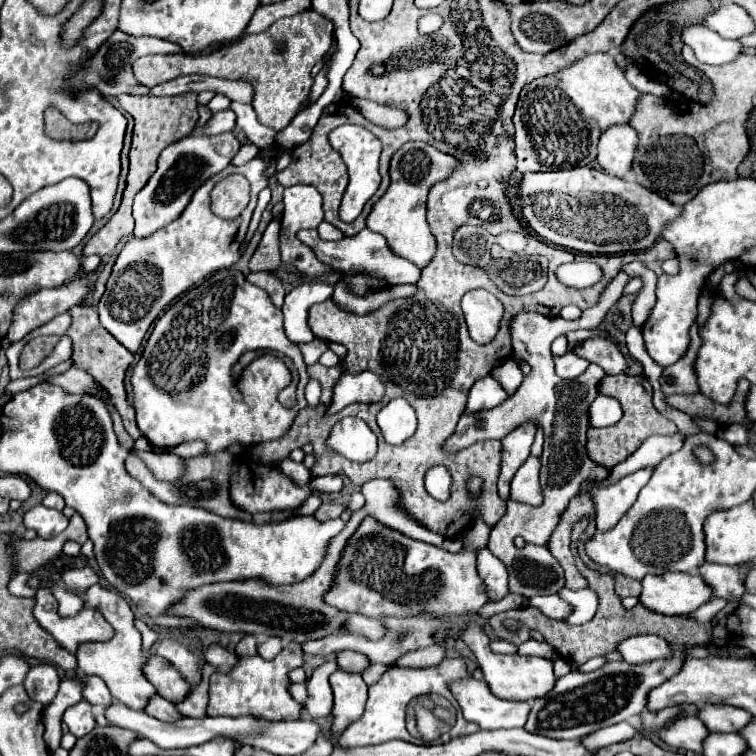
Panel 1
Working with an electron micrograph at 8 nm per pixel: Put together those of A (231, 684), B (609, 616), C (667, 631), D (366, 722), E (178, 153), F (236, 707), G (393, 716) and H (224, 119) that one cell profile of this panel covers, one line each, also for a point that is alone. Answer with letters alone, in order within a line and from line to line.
A F
B C
D G
E
H

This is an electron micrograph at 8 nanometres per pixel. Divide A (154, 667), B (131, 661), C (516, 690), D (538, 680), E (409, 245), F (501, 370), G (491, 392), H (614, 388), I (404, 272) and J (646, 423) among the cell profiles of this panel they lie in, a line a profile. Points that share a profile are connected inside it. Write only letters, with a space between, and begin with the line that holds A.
A
B
C D
E
F
G
H J
I

